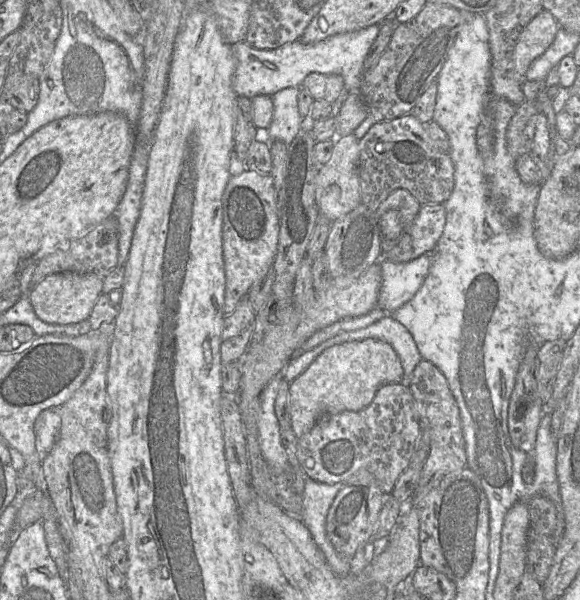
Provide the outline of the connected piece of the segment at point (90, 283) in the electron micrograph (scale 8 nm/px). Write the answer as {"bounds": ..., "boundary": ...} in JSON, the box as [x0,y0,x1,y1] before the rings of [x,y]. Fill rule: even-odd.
{"bounds":[29,272,103,325],"boundary":[[[61,272],[48,275],[29,294],[38,318],[49,324],[67,325],[87,320],[103,294],[103,278],[93,274]]]}

